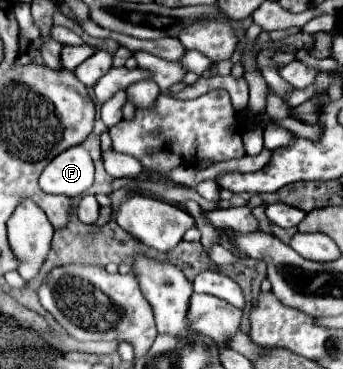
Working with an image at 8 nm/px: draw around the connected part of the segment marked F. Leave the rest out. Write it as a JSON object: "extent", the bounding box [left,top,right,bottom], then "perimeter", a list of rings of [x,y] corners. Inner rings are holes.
{"extent":[40,145,94,197],"perimeter":[[[82,145],[54,157],[40,175],[40,189],[44,193],[78,197],[94,183],[94,163]]]}

